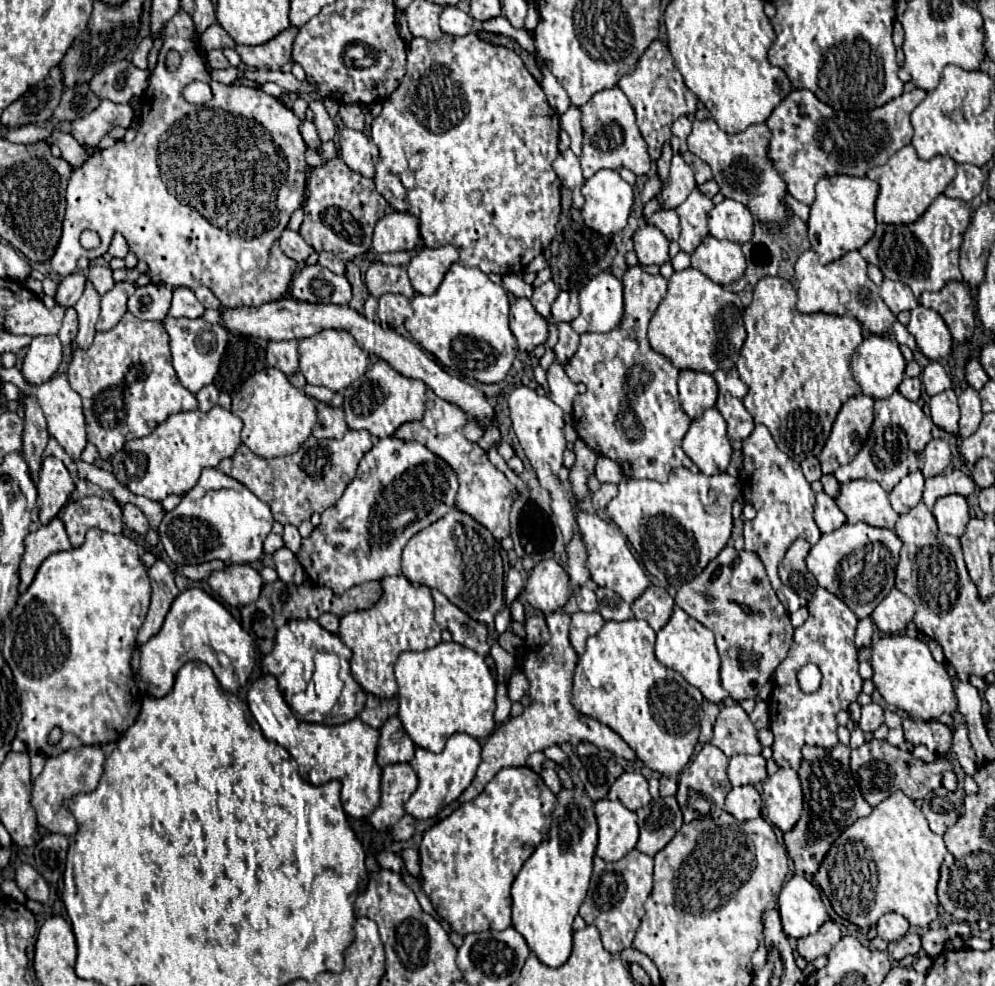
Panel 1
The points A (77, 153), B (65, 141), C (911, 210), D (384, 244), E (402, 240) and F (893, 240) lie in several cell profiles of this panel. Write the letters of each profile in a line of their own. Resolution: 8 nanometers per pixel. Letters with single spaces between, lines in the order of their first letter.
A B
C
D E
F

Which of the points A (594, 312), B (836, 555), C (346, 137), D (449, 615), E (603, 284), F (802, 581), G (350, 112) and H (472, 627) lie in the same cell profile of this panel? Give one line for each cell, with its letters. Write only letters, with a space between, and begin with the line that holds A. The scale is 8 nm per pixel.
A E
B
C
D H
F
G

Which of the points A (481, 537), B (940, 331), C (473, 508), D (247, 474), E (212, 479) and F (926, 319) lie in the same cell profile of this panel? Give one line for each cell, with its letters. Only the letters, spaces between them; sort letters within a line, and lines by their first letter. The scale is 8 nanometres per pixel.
A
B F
C
D
E

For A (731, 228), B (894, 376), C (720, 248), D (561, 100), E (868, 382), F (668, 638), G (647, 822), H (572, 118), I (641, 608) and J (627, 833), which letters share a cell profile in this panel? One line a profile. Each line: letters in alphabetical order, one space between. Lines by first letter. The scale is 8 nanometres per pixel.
A
B E
C
D
F
G
H
I
J

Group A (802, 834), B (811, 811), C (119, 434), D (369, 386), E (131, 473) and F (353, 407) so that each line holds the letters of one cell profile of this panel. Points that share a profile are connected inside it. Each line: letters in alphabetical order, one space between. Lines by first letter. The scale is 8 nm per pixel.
A B
C
D F
E

